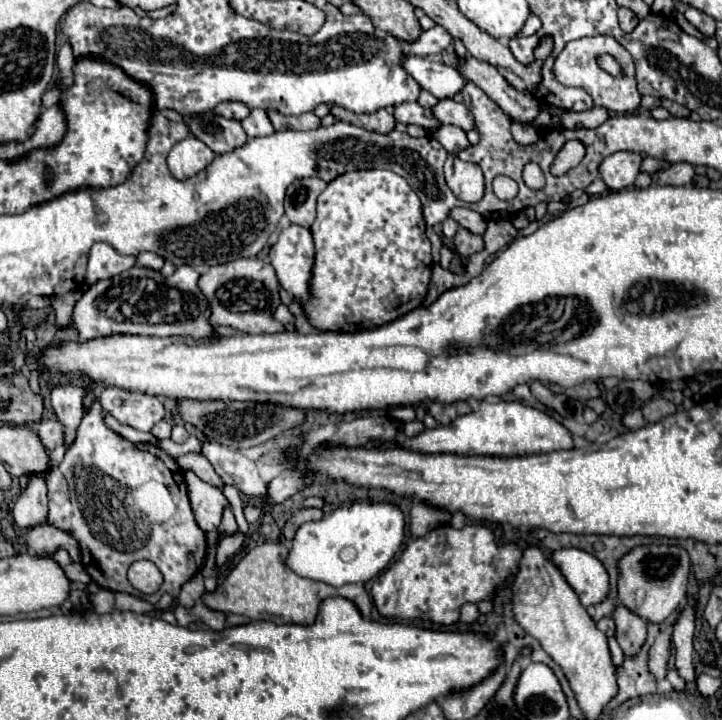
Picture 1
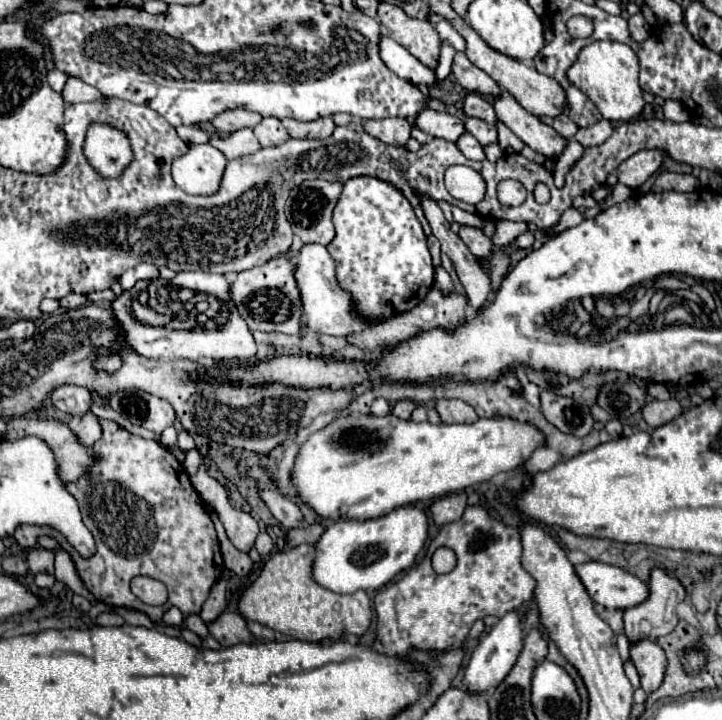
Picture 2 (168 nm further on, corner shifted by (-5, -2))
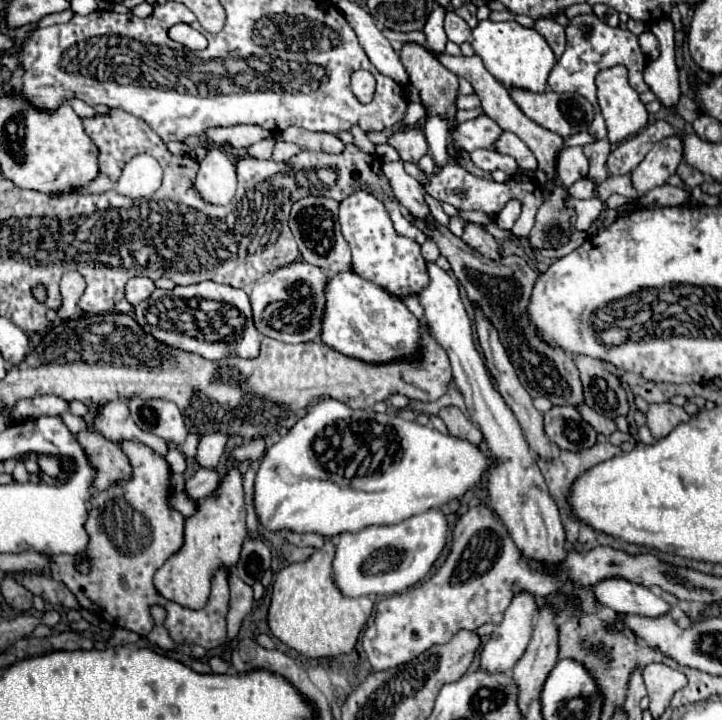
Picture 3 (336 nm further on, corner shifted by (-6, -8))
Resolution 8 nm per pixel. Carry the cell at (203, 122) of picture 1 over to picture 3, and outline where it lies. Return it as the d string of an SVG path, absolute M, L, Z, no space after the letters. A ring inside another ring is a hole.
M272 138L260 140L258 144L250 146L248 152L250 152L254 158L264 158L264 160L268 160L268 158L272 158L272 152L274 152L274 140L272 140Z

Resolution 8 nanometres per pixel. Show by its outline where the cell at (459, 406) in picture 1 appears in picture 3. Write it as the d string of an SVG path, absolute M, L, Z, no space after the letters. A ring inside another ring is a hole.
M450 406L450 408L442 408L440 410L440 418L444 420L444 424L448 426L448 432L456 438L462 440L470 440L470 444L480 446L482 444L482 432L478 426L474 426L458 408Z

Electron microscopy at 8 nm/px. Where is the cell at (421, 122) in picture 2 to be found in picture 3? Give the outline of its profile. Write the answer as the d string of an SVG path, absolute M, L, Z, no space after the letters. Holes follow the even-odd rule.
M482 114L474 120L458 124L458 128L452 132L452 142L466 152L474 152L478 148L494 148L500 134L502 128Z

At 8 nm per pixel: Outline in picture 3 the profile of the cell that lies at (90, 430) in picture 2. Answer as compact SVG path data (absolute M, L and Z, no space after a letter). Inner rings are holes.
M112 400L104 408L100 408L100 412L94 420L94 430L98 430L108 440L142 442L160 456L166 456L166 452L168 452L168 446L162 438L146 434L134 424L130 410L128 410L128 400Z

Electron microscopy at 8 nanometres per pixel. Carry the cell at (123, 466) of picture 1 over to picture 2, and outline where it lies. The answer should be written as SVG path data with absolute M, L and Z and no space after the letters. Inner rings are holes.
M111 420L99 422L103 436L91 446L97 462L93 462L85 478L65 484L97 542L97 552L91 558L81 558L67 538L51 526L19 526L13 538L23 548L35 548L39 534L53 534L71 554L83 584L99 602L109 606L145 610L155 622L161 620L169 606L177 606L183 616L201 612L211 586L223 572L215 526L203 508L201 496L191 486L183 464L165 446L135 436ZM137 574L165 582L169 590L167 604L149 608L133 598L129 582Z

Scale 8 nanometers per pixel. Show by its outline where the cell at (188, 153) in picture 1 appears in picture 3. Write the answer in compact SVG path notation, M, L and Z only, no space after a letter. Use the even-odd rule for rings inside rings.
M210 148L200 162L196 186L200 194L212 204L228 204L236 192L236 174L232 160L218 148Z

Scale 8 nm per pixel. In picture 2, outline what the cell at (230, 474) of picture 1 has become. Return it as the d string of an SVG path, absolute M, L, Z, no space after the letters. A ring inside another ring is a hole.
M259 486L259 496L261 500L267 504L267 508L271 510L271 514L285 526L285 528L295 528L299 524L299 520L303 518L301 510L283 494L275 492L275 490L267 490Z

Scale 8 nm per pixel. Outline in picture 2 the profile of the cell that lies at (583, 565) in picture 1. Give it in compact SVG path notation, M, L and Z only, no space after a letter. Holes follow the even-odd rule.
M591 560L575 564L575 572L581 578L585 590L595 604L609 610L625 610L641 604L647 598L647 584L623 568L607 562Z

